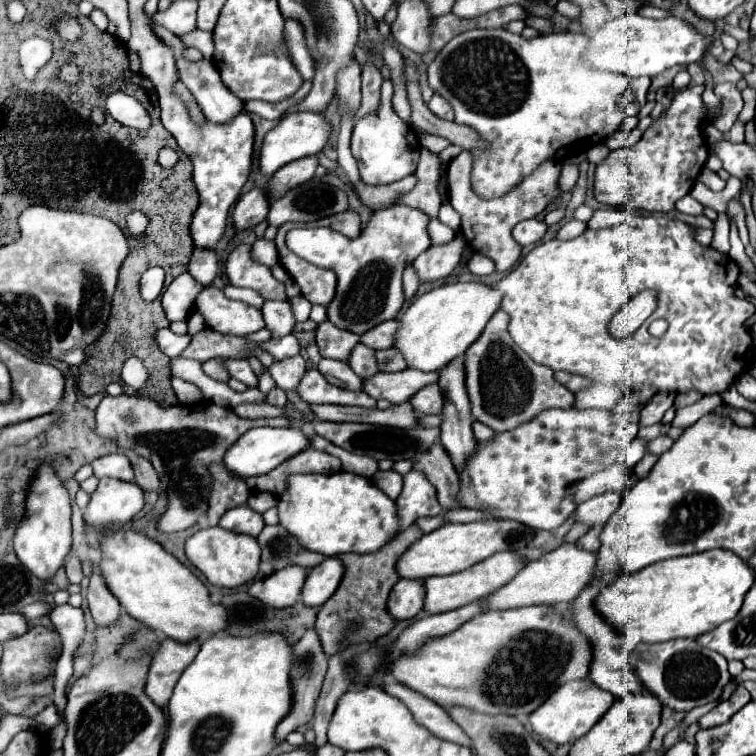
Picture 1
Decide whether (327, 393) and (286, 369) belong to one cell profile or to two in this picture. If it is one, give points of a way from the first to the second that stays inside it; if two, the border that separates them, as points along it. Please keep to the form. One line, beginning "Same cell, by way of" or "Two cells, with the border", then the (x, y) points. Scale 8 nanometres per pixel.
Two cells, with the border (296, 392), (298, 390), (298, 385), (301, 385), (302, 377), (305, 375), (306, 369), (308, 369), (309, 366)

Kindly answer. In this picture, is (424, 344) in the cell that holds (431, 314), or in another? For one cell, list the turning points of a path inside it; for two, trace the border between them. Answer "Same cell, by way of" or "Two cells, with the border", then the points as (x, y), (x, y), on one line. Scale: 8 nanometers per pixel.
Same cell, by way of (425, 339)

